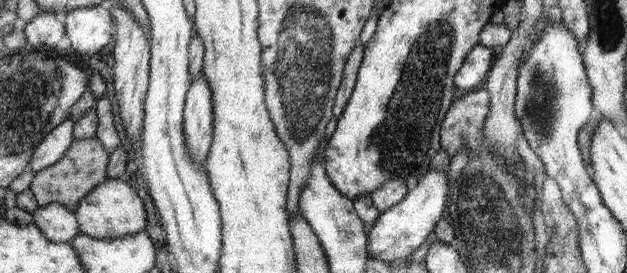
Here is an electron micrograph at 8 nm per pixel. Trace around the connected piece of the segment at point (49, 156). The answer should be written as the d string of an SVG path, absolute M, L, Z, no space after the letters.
M69 118L52 130L40 145L34 149L29 165L36 173L39 170L56 165L68 152L76 136L73 134L74 121Z

